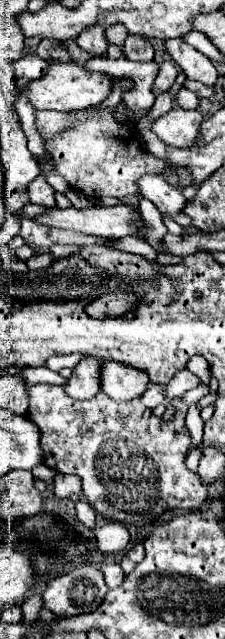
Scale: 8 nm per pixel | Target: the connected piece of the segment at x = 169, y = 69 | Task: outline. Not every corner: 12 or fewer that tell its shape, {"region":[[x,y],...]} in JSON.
{"region":[[163,62],[153,94],[167,92],[177,78],[177,66]]}

